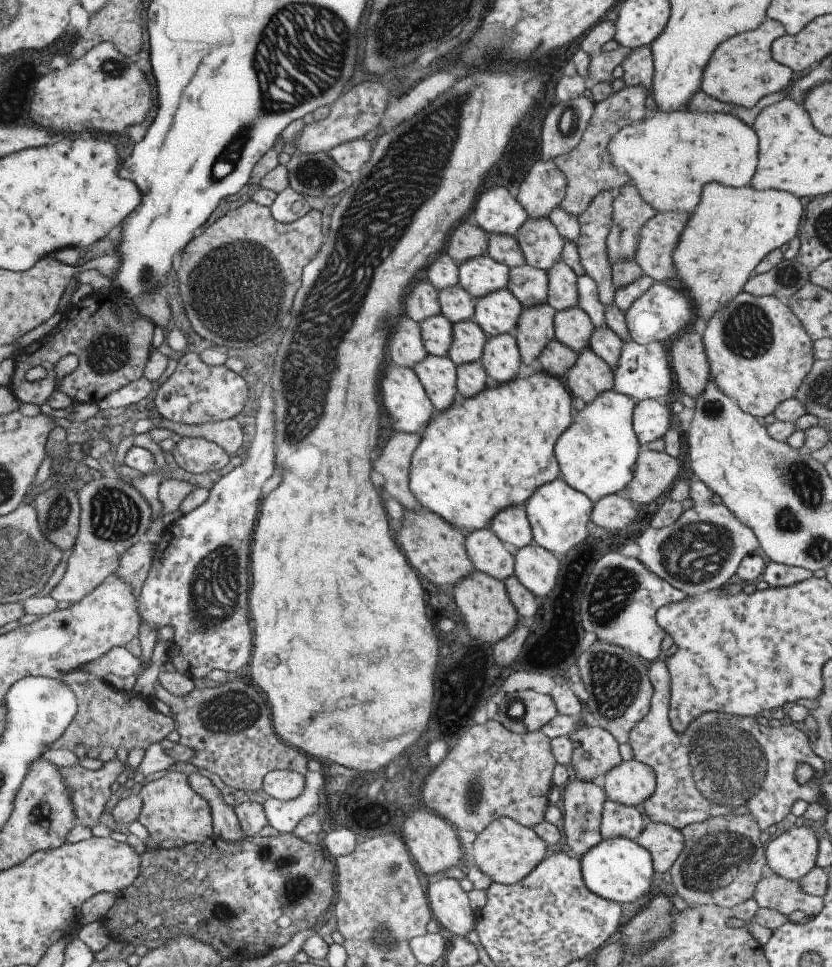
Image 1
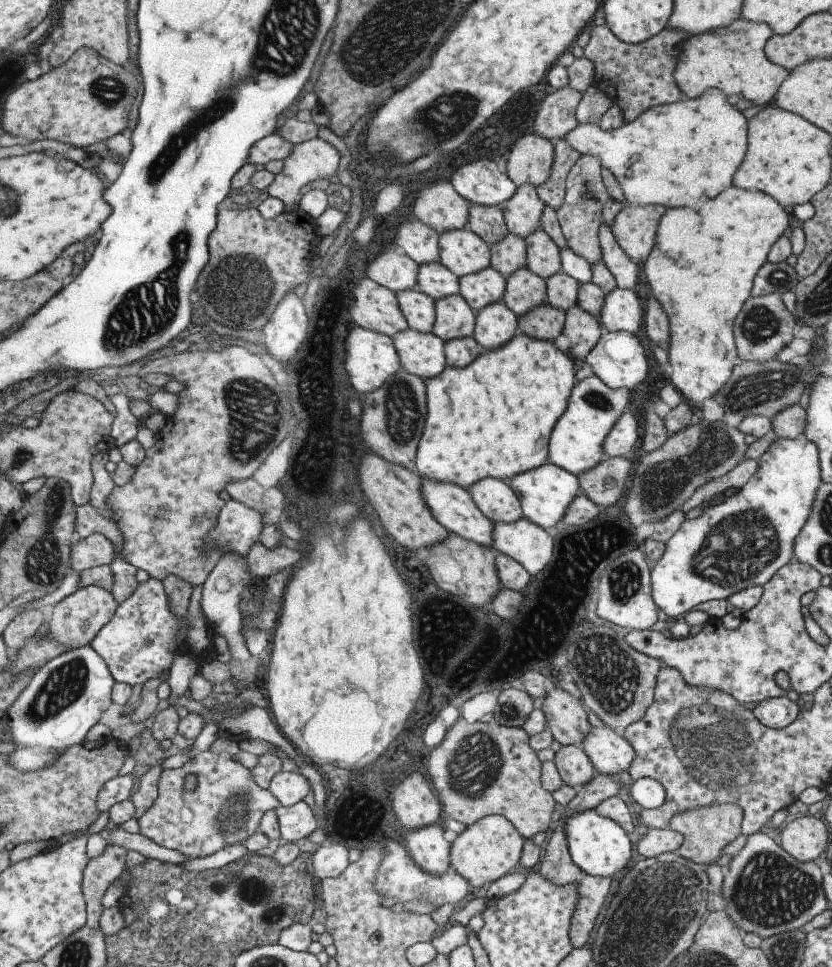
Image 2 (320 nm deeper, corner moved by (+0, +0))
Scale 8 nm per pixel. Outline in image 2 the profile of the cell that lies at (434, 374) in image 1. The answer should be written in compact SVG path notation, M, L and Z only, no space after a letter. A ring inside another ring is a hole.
M407 327L391 339L400 366L421 380L439 374L446 366L443 341L431 331L417 332Z

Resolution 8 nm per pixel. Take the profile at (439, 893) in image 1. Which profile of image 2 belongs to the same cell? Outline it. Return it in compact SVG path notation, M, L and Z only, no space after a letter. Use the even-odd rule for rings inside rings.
M441 823L407 829L405 846L414 863L425 872L440 875L450 868L450 843L443 838Z

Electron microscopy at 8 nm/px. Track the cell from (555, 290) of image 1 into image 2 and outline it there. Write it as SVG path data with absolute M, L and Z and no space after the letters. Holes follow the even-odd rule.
M537 227L523 239L526 246L524 266L533 274L545 280L560 270L559 248L543 229Z

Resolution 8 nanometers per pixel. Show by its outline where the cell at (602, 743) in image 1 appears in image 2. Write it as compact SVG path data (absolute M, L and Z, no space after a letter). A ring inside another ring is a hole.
M555 686L544 694L540 709L553 739L560 745L581 745L589 724L577 699Z

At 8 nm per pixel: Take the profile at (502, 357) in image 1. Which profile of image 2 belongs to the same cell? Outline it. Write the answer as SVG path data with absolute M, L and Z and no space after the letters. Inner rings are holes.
M502 300L488 304L475 312L472 337L485 351L503 345L515 334L515 330L516 316Z

